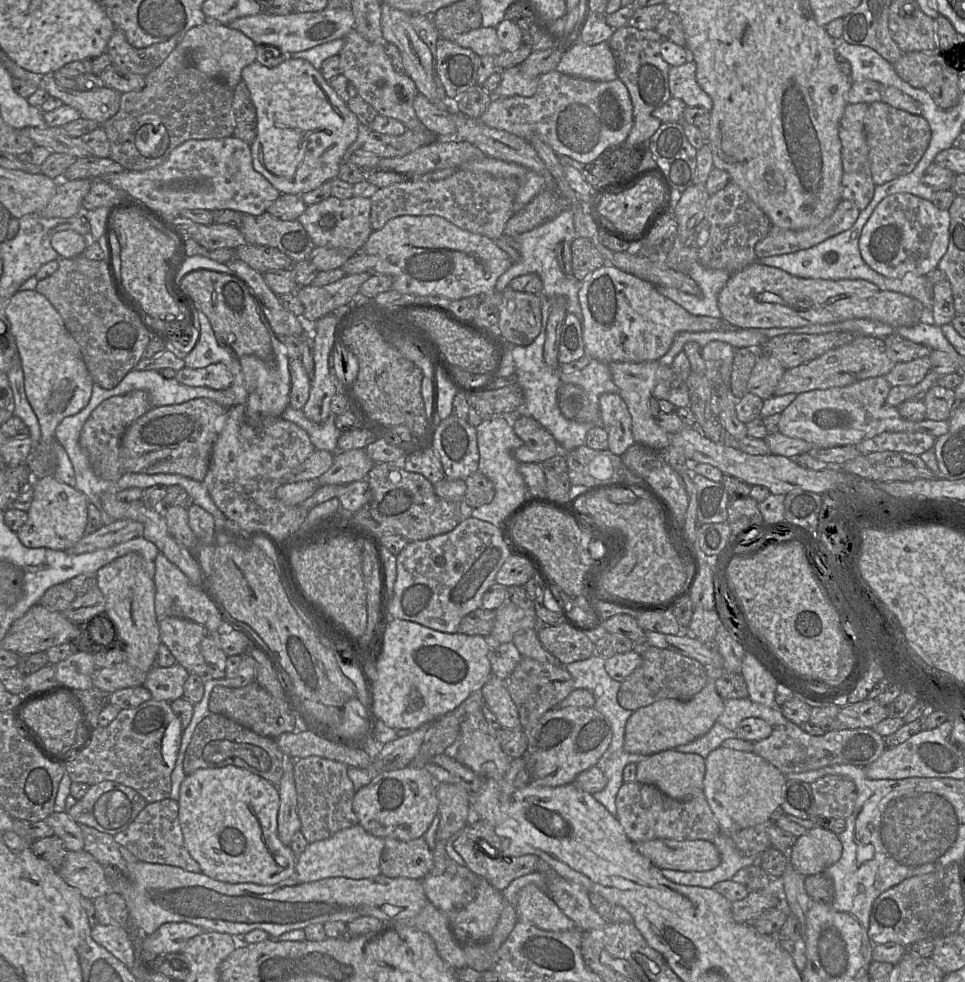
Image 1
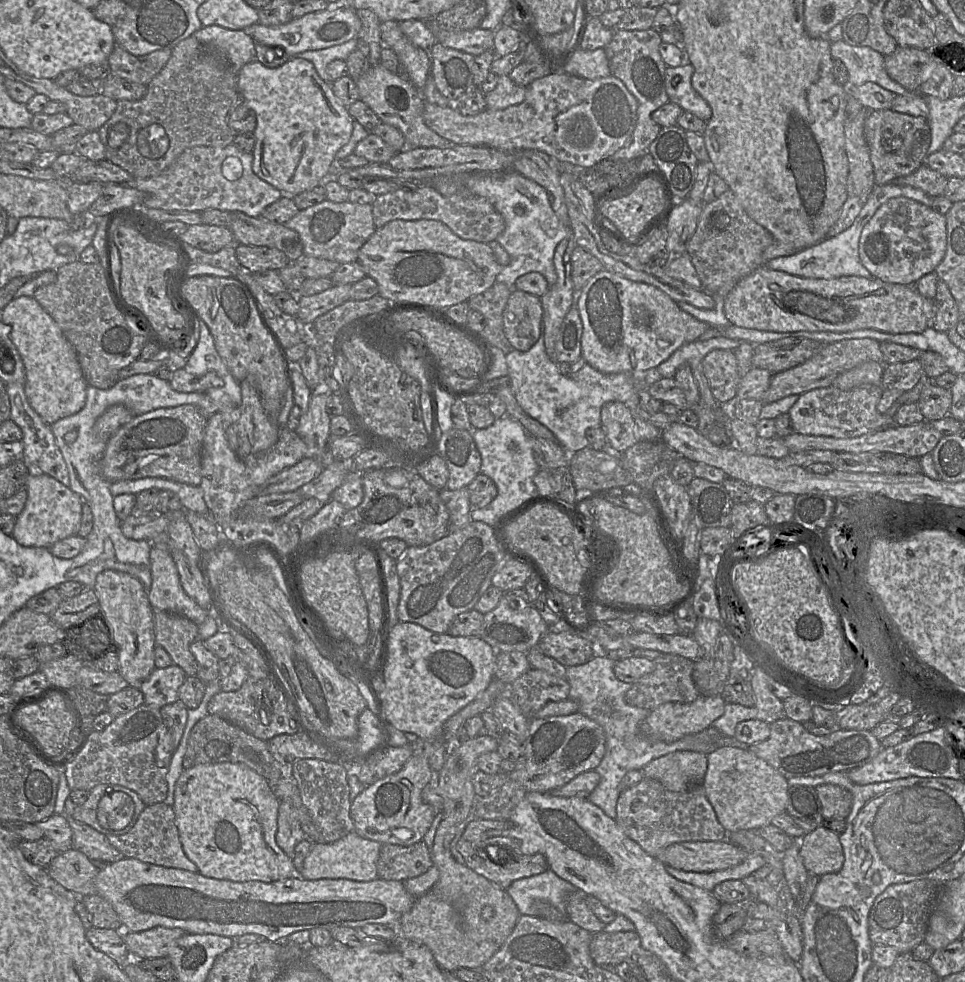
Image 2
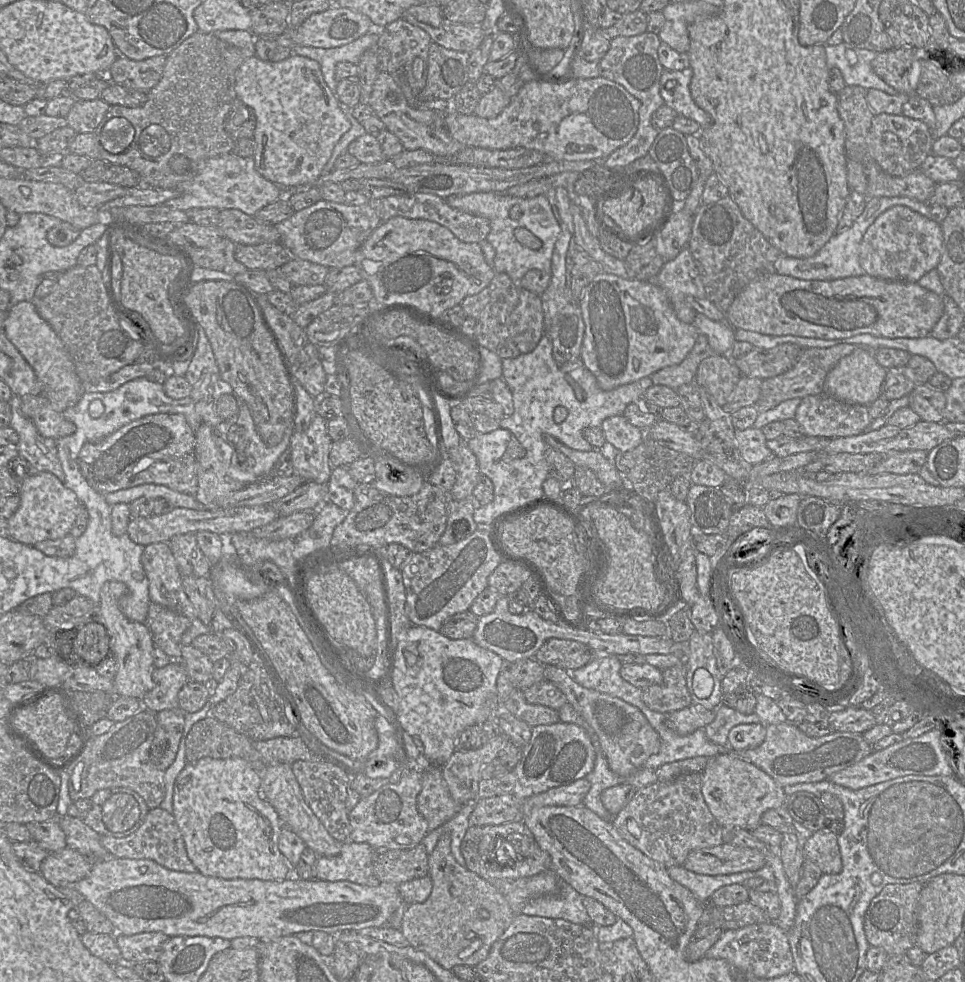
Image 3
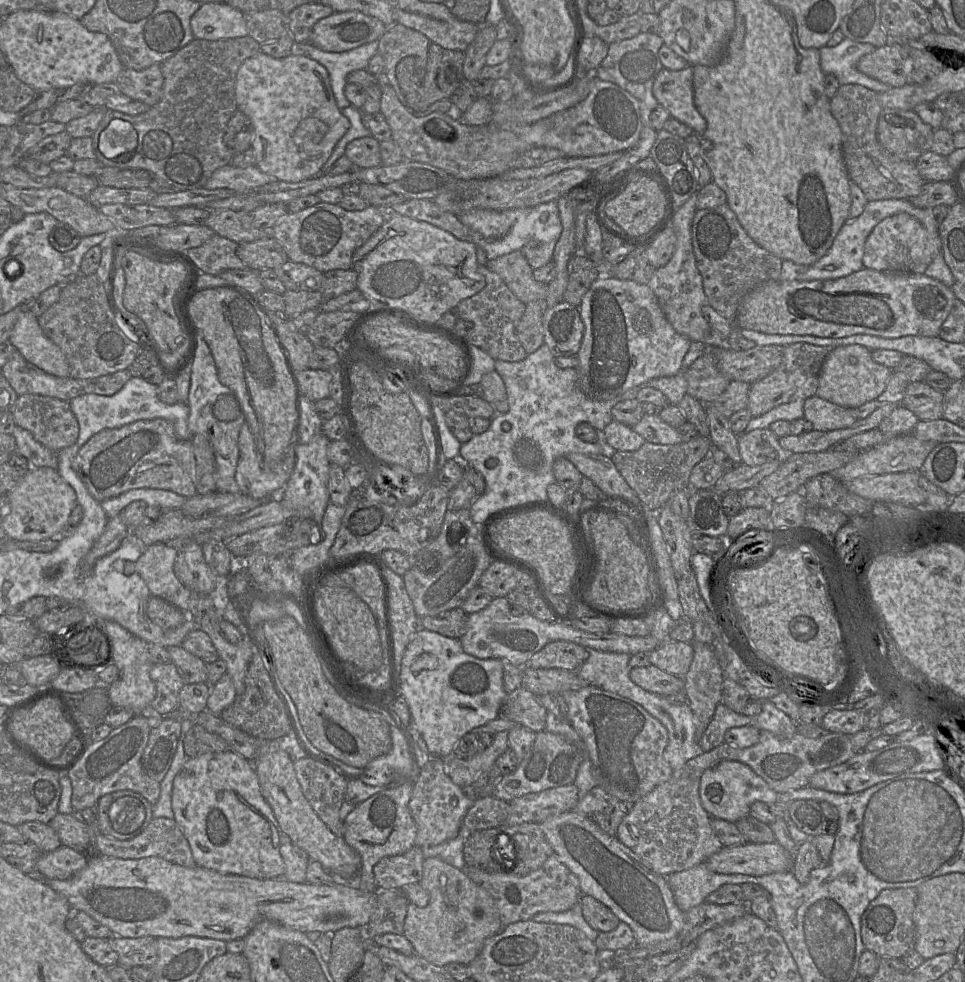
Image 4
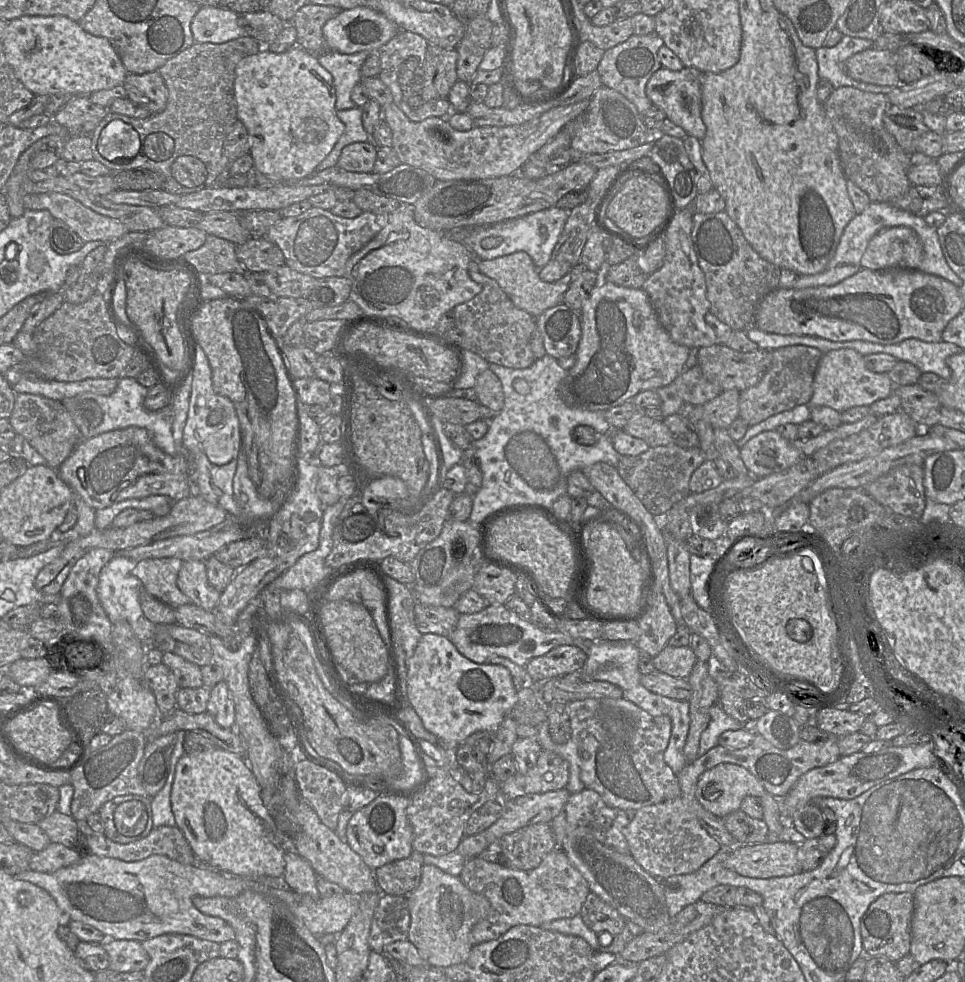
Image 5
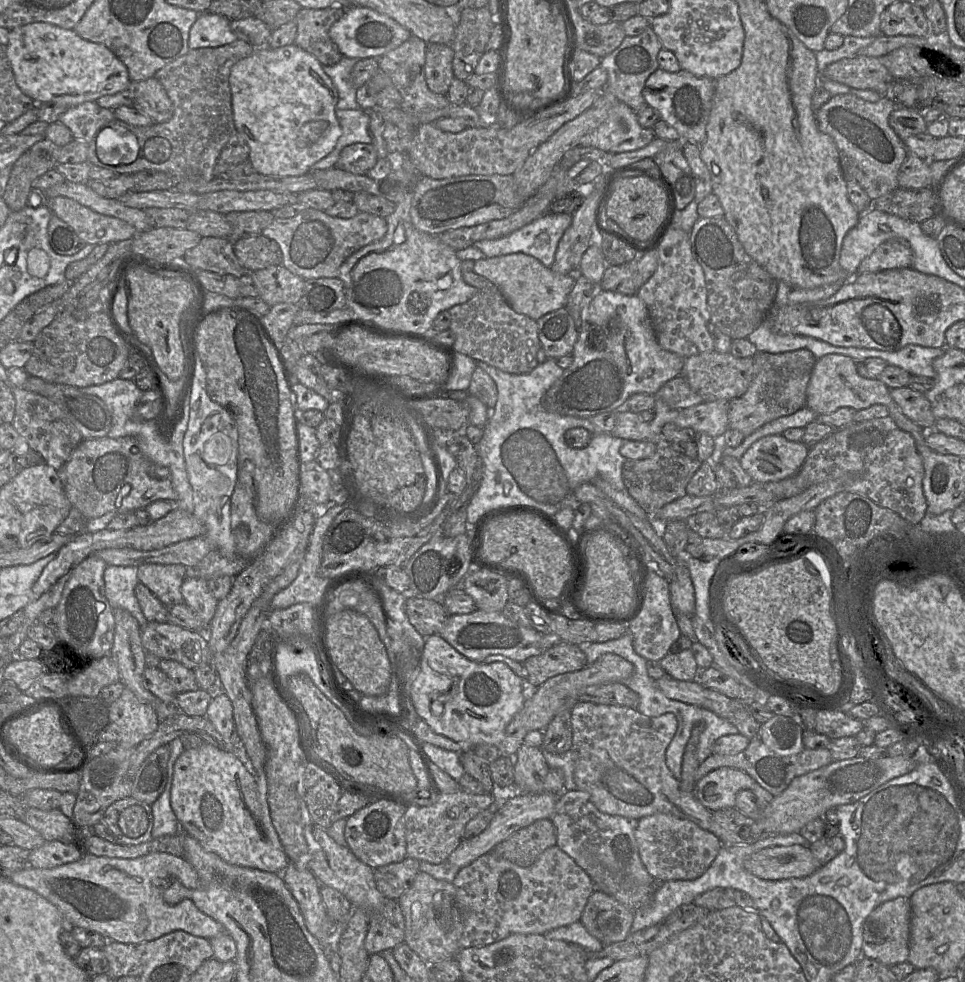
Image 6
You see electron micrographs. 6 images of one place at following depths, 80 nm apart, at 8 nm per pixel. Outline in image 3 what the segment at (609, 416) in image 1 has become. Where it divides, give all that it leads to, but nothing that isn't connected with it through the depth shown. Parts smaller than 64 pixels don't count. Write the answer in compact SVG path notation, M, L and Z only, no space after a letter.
M623 415L606 418L601 429L606 441L621 452L636 448L645 439L645 432L632 425Z

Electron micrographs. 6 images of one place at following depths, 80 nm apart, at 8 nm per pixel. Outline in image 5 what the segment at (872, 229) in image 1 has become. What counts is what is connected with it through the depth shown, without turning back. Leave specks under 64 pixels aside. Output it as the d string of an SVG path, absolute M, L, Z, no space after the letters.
M908 227L885 228L868 243L861 258L861 268L870 270L918 270L923 259L923 244Z

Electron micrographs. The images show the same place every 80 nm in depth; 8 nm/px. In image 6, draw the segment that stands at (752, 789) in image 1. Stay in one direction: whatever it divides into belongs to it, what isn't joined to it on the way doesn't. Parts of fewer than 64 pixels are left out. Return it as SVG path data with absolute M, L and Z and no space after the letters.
M721 767L696 782L694 796L711 812L734 808L737 793L753 789L754 782L753 778L739 769Z

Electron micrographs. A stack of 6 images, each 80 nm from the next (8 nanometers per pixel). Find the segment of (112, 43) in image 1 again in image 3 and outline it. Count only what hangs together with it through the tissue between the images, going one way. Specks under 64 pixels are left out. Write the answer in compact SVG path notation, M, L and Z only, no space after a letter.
M119 55L105 74L111 83L148 93L161 80L167 56L159 55L145 60L131 60Z

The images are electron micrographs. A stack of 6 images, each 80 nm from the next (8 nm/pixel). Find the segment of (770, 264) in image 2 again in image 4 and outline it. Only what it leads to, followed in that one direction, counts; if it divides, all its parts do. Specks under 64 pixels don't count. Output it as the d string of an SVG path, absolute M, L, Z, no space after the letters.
M885 199L868 201L864 211L856 219L847 221L837 233L830 249L814 264L806 266L789 260L782 261L780 279L783 281L834 280L860 271L864 268L862 258L867 237L874 227L887 217L899 213L907 213L916 218L929 233L938 233L932 208L917 208L908 199Z

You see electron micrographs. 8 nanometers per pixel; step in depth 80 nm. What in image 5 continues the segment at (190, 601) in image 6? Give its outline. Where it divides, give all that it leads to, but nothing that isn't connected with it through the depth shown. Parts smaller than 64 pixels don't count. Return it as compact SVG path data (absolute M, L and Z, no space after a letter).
M183 561L178 573L177 585L191 603L206 611L215 610L221 592L209 583L205 561Z

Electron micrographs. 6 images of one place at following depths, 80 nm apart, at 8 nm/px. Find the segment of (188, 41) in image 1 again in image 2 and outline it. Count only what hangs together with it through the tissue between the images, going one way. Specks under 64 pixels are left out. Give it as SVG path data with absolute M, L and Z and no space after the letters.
M211 25L203 26L191 36L205 47L223 54L235 74L243 65L255 59L255 41L243 30Z

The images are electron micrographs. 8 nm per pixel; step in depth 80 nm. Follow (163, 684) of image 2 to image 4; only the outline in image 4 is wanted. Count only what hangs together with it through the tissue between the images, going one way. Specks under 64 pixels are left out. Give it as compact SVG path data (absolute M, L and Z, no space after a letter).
M172 662L153 665L150 677L156 686L156 695L149 713L152 717L166 717L180 707L179 692L184 681Z

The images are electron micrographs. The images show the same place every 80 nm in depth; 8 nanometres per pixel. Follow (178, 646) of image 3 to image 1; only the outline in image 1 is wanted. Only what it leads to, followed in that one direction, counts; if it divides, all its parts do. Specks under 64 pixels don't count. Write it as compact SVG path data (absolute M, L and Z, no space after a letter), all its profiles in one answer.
M169 616L158 622L160 641L172 652L189 674L208 677L208 666L200 644L209 634L202 625L181 617Z

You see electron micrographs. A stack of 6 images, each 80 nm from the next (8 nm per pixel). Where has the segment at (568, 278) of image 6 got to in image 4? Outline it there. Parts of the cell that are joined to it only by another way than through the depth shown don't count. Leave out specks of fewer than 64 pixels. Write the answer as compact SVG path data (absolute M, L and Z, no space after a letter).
M513 251L496 259L488 260L486 267L497 273L524 304L545 300L548 284L534 279L533 269L521 251Z

